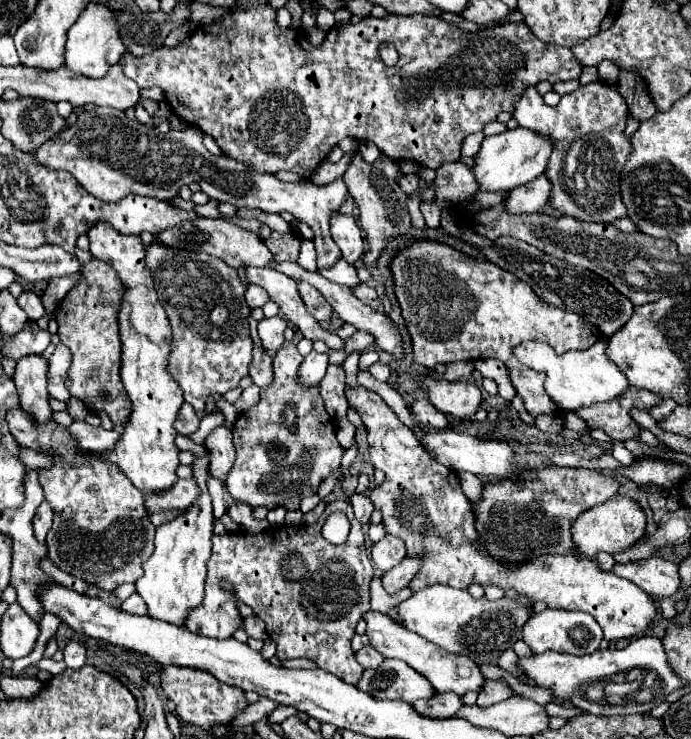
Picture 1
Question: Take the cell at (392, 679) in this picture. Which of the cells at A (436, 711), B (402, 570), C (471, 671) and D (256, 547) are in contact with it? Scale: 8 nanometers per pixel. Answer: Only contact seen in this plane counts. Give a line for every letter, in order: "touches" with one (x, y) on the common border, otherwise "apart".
A: touches (423, 698)
B: apart
C: touches (414, 670)
D: touches (360, 677)

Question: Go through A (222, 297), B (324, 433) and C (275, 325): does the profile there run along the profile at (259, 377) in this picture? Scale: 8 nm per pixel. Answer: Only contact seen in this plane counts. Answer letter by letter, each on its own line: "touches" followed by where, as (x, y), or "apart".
A: touches (250, 361)
B: touches (272, 373)
C: touches (266, 351)

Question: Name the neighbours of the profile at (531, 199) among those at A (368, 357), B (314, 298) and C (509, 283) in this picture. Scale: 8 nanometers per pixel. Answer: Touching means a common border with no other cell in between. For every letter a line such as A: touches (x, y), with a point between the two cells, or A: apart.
A: apart
B: apart
C: apart

